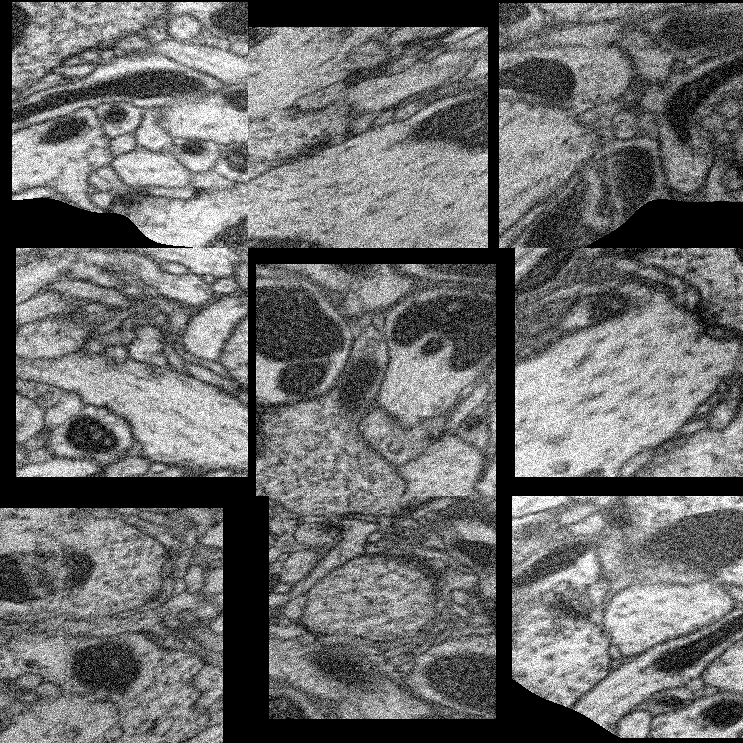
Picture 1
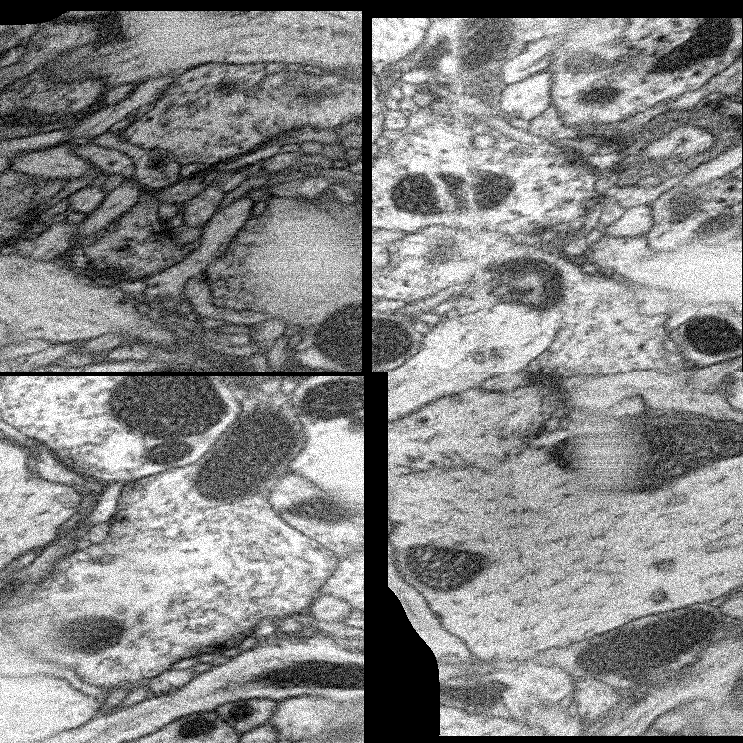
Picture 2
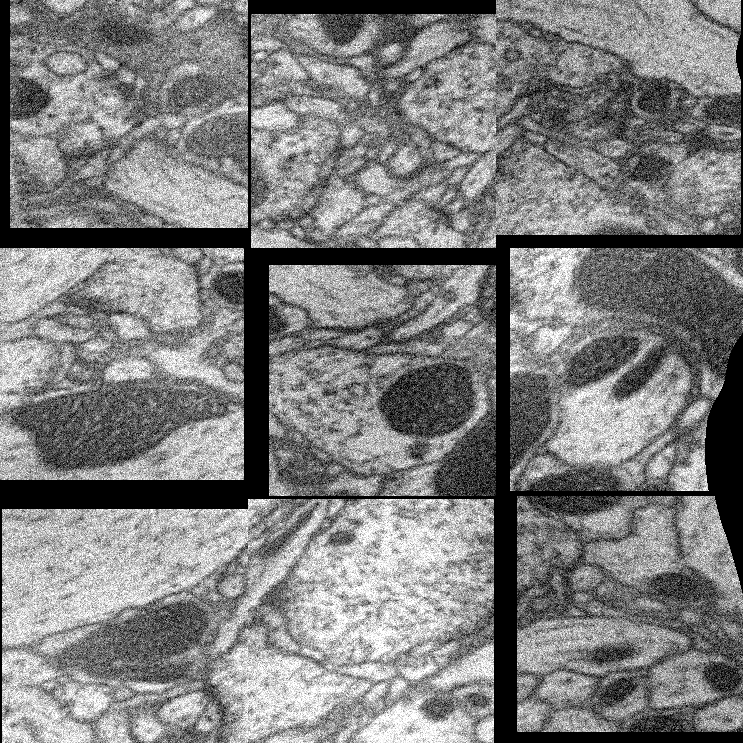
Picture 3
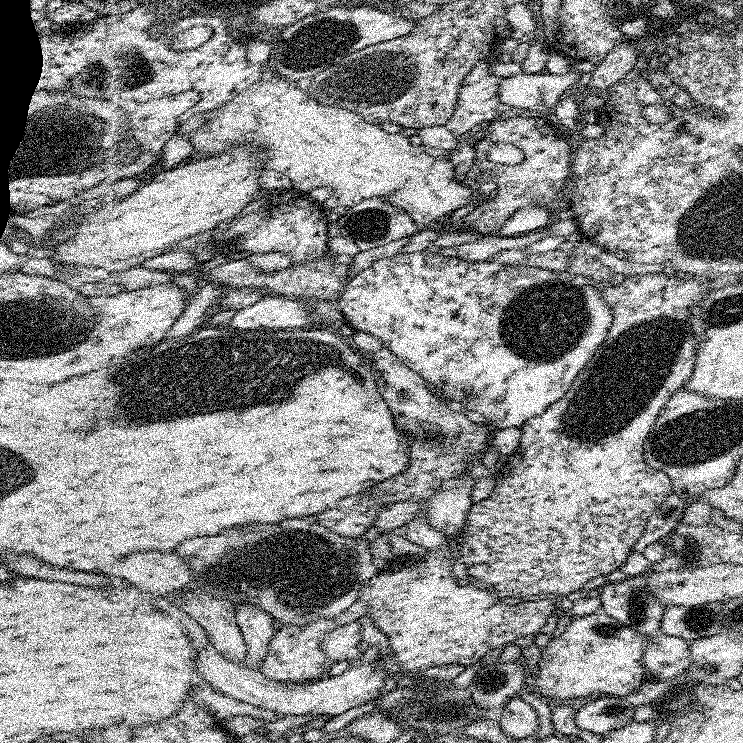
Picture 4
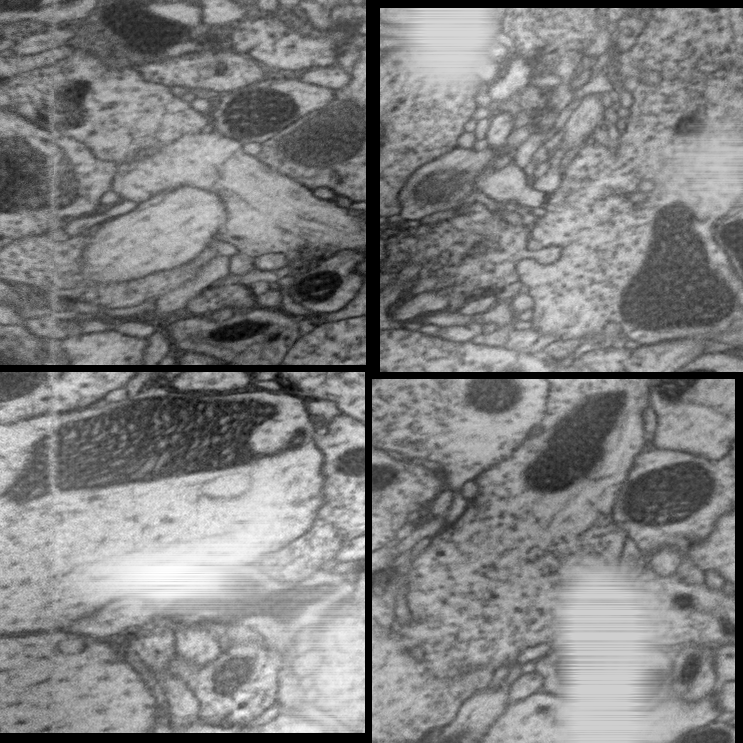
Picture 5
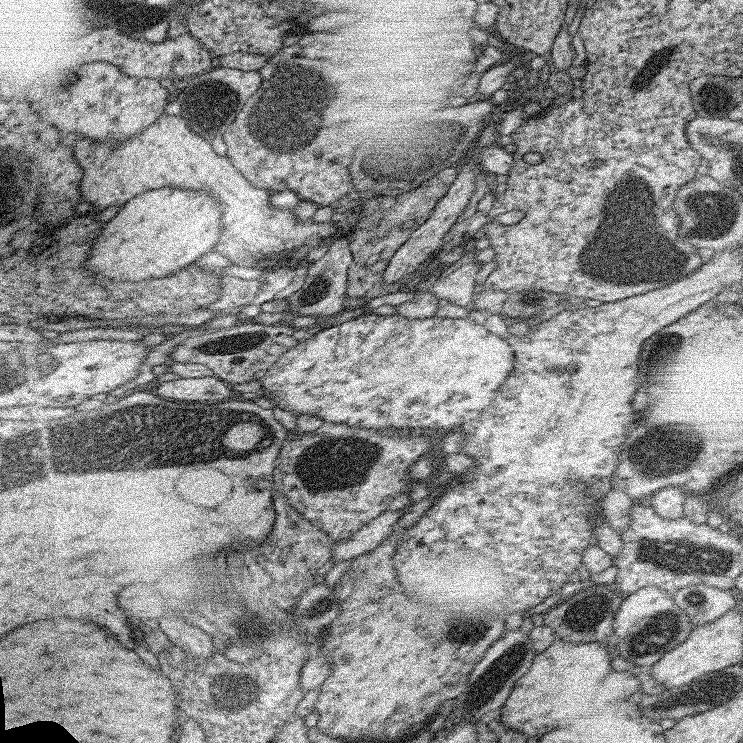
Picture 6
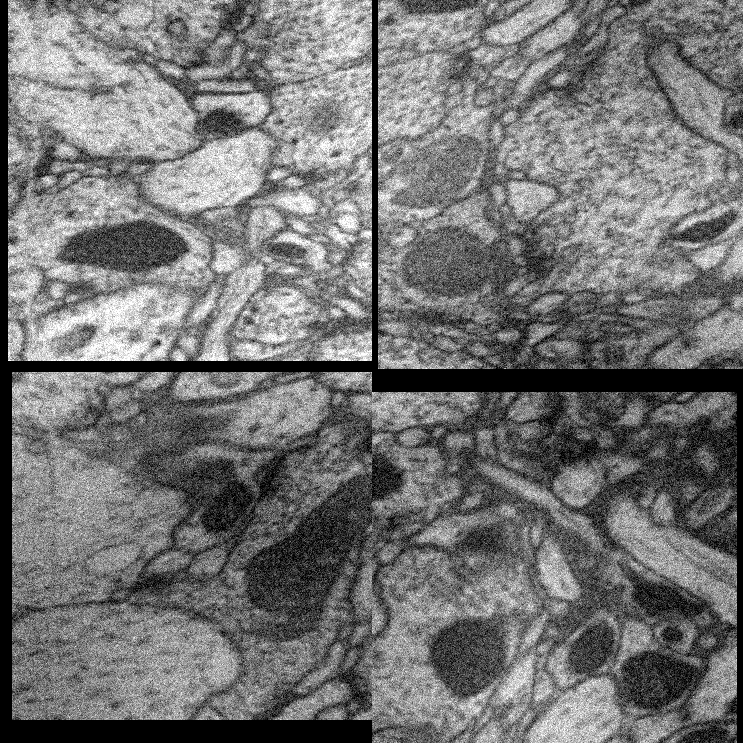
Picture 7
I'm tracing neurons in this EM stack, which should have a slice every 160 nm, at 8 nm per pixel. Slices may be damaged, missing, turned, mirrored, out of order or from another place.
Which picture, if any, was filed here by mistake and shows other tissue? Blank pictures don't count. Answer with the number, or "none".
none

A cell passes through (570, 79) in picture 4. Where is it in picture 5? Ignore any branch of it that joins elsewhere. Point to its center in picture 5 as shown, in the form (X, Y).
(510, 184)

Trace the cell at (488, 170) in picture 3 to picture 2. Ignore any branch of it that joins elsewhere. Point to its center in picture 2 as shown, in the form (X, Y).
(200, 210)

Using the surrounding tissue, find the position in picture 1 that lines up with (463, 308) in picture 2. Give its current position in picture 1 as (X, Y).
(43, 688)

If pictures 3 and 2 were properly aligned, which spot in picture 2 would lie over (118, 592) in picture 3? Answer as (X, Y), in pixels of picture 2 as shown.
(638, 596)

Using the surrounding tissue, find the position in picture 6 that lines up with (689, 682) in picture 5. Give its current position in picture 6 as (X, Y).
(686, 633)

